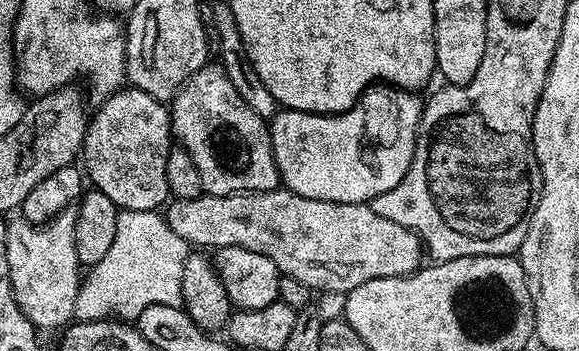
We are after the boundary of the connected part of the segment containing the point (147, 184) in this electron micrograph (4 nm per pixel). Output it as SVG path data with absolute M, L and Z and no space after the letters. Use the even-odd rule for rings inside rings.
M126 86L107 95L100 108L91 115L81 150L82 166L91 185L110 197L117 209L144 213L165 205L169 199L166 181L166 158L172 147L172 120L169 107L133 86Z

